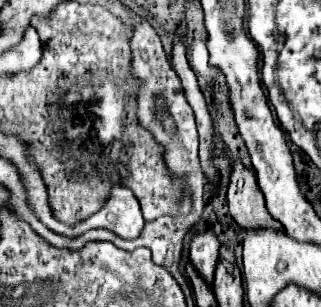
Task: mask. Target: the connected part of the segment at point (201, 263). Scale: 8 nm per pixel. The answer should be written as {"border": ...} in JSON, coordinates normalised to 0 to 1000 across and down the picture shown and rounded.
{"border":[[[660,749],[611,756],[592,788],[592,853],[629,893],[629,906],[654,925],[667,912],[679,808],[685,808],[685,788]]]}

